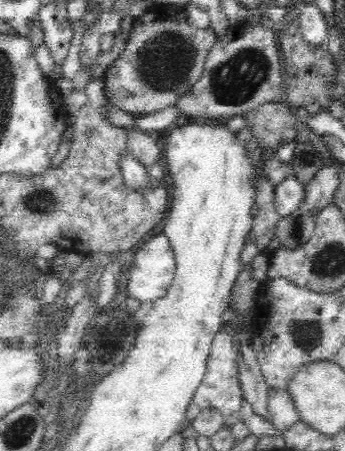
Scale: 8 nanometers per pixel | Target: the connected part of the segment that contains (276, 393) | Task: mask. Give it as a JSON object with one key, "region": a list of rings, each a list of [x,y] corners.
{"region":[[[271,389],[269,391],[269,419],[273,423],[273,427],[283,435],[293,423],[299,421],[299,413],[293,405],[293,397],[289,391],[283,389]]]}

